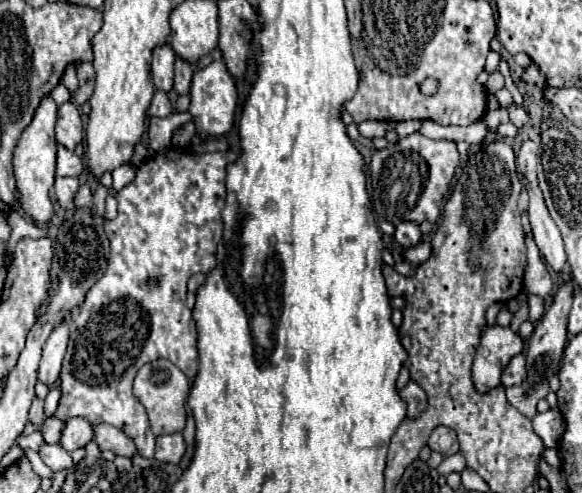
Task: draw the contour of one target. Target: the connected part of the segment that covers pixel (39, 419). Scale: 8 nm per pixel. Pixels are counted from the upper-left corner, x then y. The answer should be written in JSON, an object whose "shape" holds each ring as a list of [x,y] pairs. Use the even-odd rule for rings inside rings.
{"shape":[[[33,399],[31,411],[29,411],[29,421],[41,425],[43,423],[43,401],[41,399]]]}

